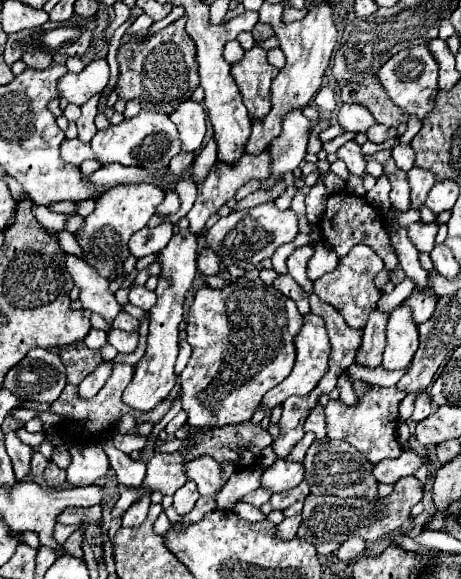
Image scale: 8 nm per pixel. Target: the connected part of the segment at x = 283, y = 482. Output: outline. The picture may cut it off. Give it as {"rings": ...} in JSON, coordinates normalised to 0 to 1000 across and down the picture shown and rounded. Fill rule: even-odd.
{"rings":[[[599,794],[564,822],[564,839],[586,850],[616,850],[642,843],[659,829],[659,805],[646,798]]]}

